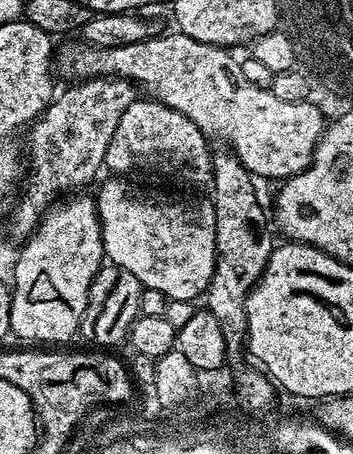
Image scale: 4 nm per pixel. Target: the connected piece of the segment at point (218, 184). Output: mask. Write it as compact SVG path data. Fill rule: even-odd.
M217 148L212 151L213 206L215 220L215 248L217 259L209 287L203 295L204 305L219 320L223 328L225 345L230 351L242 349L247 338L245 325L247 312L245 301L249 293L263 276L269 258L275 249L273 234L269 231L269 222L265 219L265 210L261 207L261 198L257 195L258 183L248 168L228 148Z

